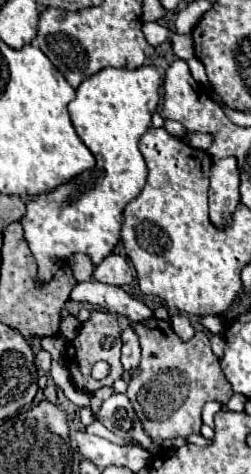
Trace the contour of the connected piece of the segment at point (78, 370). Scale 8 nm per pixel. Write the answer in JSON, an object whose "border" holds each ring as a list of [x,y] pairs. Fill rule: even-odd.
{"border":[[[92,311],[92,317],[86,323],[82,323],[82,331],[78,331],[74,341],[68,343],[68,351],[66,351],[68,365],[70,365],[68,371],[70,371],[76,387],[80,391],[84,391],[84,393],[92,393],[92,391],[96,391],[96,389],[100,389],[104,385],[112,385],[116,379],[120,379],[122,373],[124,373],[122,365],[120,365],[120,347],[122,347],[120,327],[118,327],[114,315],[104,313],[104,311]],[[96,361],[106,361],[110,365],[110,373],[100,381],[90,377],[90,369],[92,369],[92,365]]]}

